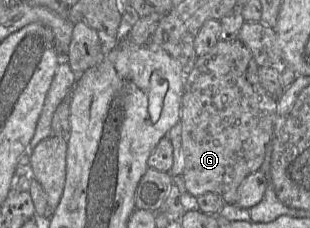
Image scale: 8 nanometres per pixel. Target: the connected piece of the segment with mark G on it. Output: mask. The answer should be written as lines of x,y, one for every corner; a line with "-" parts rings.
236,38
229,41
218,40
218,42
206,54
197,56
193,69
185,76
179,121
182,126
182,151
185,160
183,179
187,192
194,198
208,192
213,192
220,195
226,204
235,205
239,185
249,174
259,170
264,161
266,144
271,140
274,130
277,99
270,95
260,84
258,68
259,66
254,60
250,50

